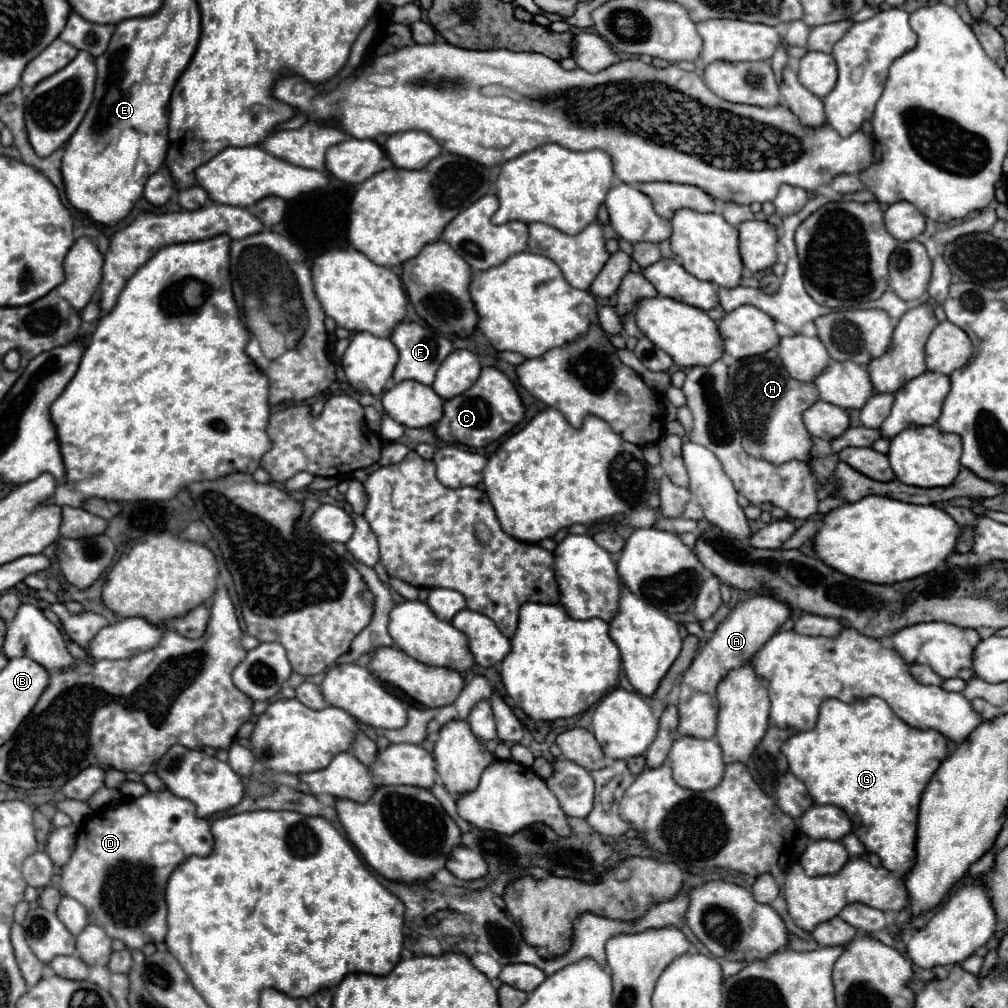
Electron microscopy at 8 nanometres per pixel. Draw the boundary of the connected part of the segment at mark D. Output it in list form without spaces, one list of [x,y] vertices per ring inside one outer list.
[[[162,790],[162,792],[148,792],[146,796],[140,796],[140,798],[130,798],[130,800],[124,800],[122,804],[114,806],[114,808],[108,808],[108,810],[100,810],[96,812],[82,828],[80,828],[80,834],[78,834],[78,842],[76,842],[76,850],[70,858],[70,862],[62,868],[62,890],[66,896],[78,900],[86,910],[88,910],[88,918],[92,924],[104,928],[108,932],[110,938],[116,938],[116,940],[122,940],[130,950],[142,950],[148,942],[164,942],[164,936],[166,936],[166,904],[164,904],[164,884],[168,884],[168,876],[176,870],[176,866],[180,865],[180,862],[188,856],[208,856],[212,852],[212,832],[210,832],[210,822],[208,820],[202,820],[196,816],[196,806],[190,802],[190,800],[184,800],[184,798],[178,798],[174,796],[172,792],[168,790]]]

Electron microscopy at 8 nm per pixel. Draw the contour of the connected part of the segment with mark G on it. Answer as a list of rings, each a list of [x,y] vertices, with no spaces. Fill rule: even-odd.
[[[862,698],[850,704],[826,700],[820,706],[818,722],[808,732],[798,732],[782,744],[790,772],[802,780],[816,804],[832,804],[842,808],[854,826],[854,834],[868,852],[880,856],[882,866],[906,878],[916,864],[916,820],[920,796],[934,776],[936,768],[948,756],[946,736],[938,730],[920,730],[902,722],[882,698]]]

